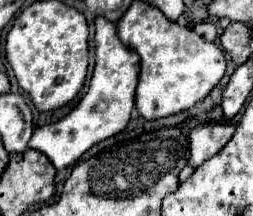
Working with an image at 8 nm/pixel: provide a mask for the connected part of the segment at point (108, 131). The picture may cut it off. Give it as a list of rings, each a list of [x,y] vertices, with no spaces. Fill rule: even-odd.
[[[102,16],[96,18],[94,54],[96,54],[96,66],[90,80],[90,88],[84,94],[84,98],[62,120],[36,128],[28,142],[30,148],[48,156],[48,160],[54,164],[56,170],[74,166],[82,158],[82,154],[90,150],[94,144],[120,134],[126,128],[134,108],[134,90],[140,72],[140,58],[136,52],[130,52],[130,48],[126,48],[118,40],[116,26]]]

